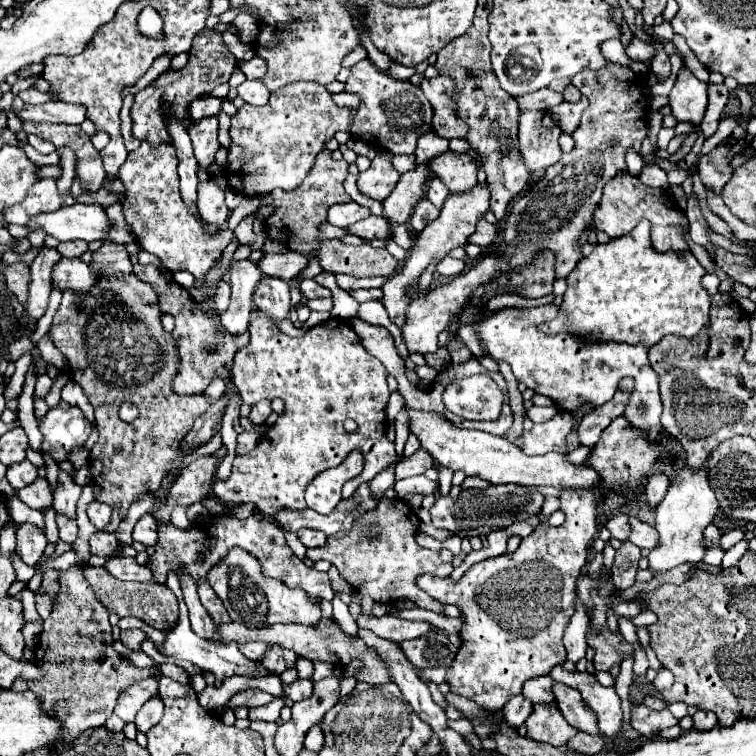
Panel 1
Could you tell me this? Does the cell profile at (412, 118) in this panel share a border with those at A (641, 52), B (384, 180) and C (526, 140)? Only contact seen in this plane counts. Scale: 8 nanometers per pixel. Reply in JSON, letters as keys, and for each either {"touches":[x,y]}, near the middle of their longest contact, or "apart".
{"A":"apart","B":{"touches":[386,149]},"C":"apart"}

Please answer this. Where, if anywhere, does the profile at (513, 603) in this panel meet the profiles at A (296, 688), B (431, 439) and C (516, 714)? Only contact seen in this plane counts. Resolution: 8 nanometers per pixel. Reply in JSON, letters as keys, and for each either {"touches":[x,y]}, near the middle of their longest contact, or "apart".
{"A":"apart","B":{"touches":[580,489]},"C":{"touches":[509,700]}}

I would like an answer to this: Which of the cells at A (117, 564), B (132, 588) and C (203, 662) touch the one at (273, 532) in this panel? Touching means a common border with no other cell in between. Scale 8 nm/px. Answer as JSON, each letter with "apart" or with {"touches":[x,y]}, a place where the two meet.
{"A":{"touches":[149,571]},"B":{"touches":[158,583]},"C":{"touches":[168,573]}}

